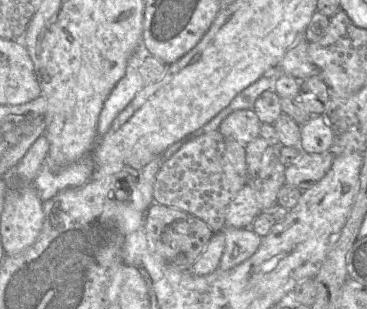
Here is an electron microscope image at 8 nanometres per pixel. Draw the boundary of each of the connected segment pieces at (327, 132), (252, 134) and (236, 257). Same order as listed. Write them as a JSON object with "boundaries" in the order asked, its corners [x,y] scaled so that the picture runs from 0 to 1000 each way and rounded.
{"boundaries":[[[[883,372],[847,375],[820,401],[815,476],[831,495],[880,495],[907,485],[910,430]]],[[[689,353],[646,356],[599,401],[597,427],[613,447],[635,447],[670,469],[708,443],[714,395]]],[[[613,731],[613,803],[594,867],[627,874],[681,835],[706,803],[714,767],[684,735],[638,738]]]]}

